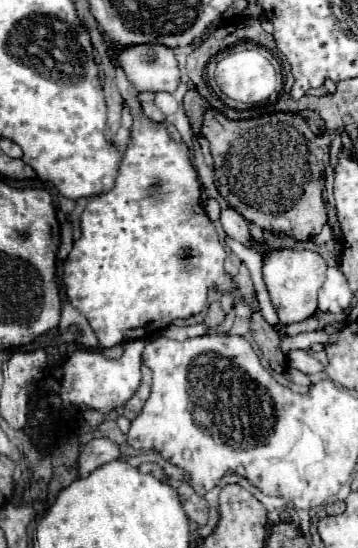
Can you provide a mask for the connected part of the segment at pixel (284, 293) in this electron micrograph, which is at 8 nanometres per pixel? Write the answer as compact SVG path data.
M278 248L278 250L266 250L262 254L262 274L264 282L272 300L272 306L276 308L280 324L294 324L310 318L316 308L316 292L326 280L326 262L320 254L310 250L296 250L296 248Z

